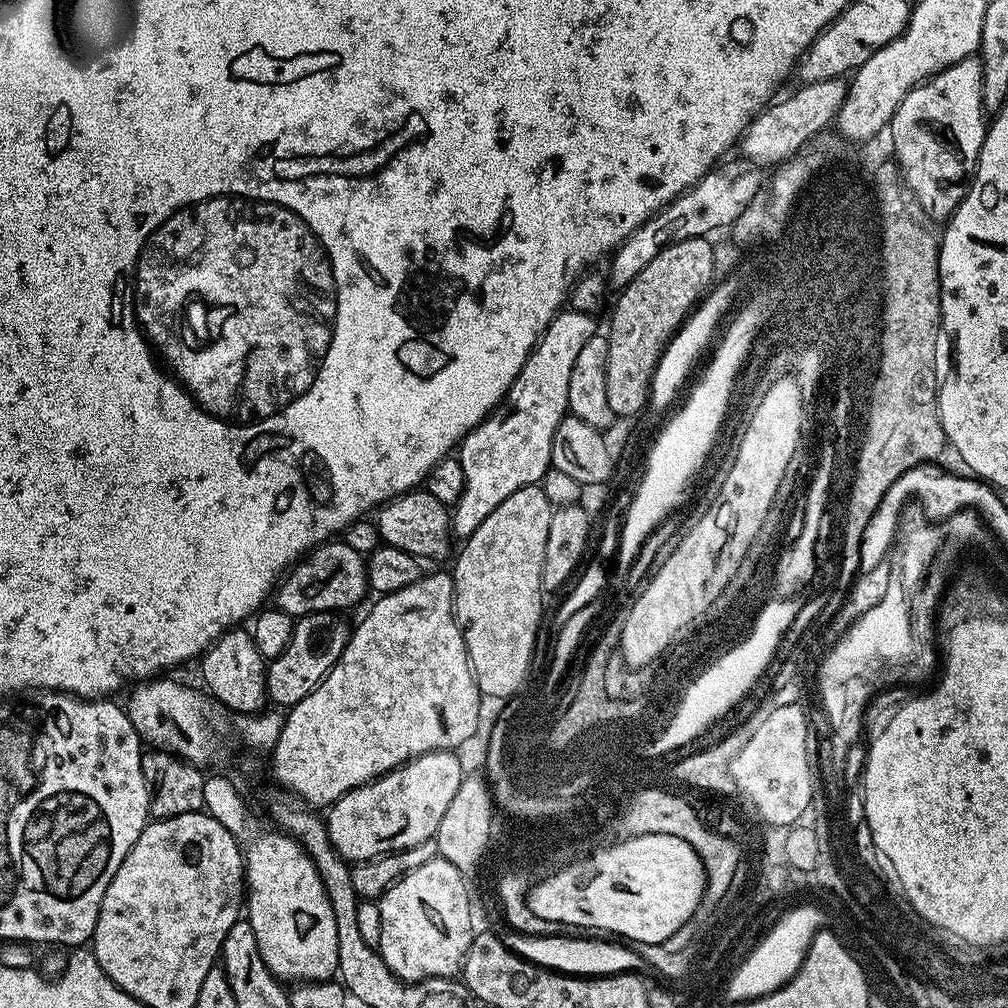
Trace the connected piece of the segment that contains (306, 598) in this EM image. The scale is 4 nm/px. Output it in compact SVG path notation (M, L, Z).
M333 538L301 556L288 569L286 575L275 589L274 604L275 607L282 609L286 614L293 616L293 618L309 616L315 612L339 613L341 610L344 610L340 608L354 607L364 595L369 595L369 592L368 565L365 556L358 554L358 550L354 550L351 546L346 546L343 539Z

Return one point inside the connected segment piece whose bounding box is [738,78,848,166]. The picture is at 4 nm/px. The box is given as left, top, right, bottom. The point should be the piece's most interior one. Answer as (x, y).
(777, 134)

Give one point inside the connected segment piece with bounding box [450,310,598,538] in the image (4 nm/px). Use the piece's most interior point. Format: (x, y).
(512, 448)

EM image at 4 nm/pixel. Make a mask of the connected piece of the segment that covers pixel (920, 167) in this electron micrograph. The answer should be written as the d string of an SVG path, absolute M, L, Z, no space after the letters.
M969 58L954 66L944 68L937 76L932 76L919 84L906 98L902 106L892 115L891 126L894 132L895 163L903 179L905 189L933 216L941 222L947 221L964 201L976 174L976 163L982 150L986 131L986 113L982 102L982 66L979 59Z

